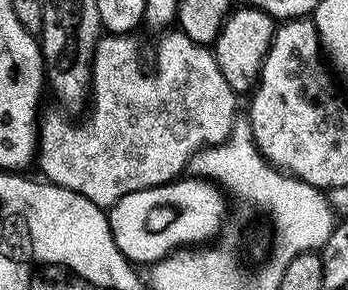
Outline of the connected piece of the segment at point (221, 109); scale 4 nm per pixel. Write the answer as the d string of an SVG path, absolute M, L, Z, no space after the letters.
M177 29L166 34L170 33L171 35L166 35L159 41L158 48L154 51L154 71L142 67L142 51L138 48L138 43L134 40L134 37L130 35L103 34L94 50L94 64L92 65L92 77L90 78L90 99L92 102L88 107L90 116L87 119L80 120L78 124L74 124L70 120L73 118L61 110L58 110L59 112L50 111L47 115L45 112L41 116L38 124L36 167L42 170L41 178L45 182L54 183L56 186L68 189L72 193L80 193L84 197L88 197L88 201L92 201L97 207L109 209L116 201L120 201L120 197L124 197L128 193L136 193L140 189L148 189L149 187L159 187L162 183L169 183L179 178L189 168L190 158L196 152L202 150L203 147L214 147L217 143L222 143L229 137L230 130L233 129L236 122L234 114L238 111L239 96L228 85L228 81L224 81L224 73L220 73L220 69L216 65L213 50L209 46L192 41Z

